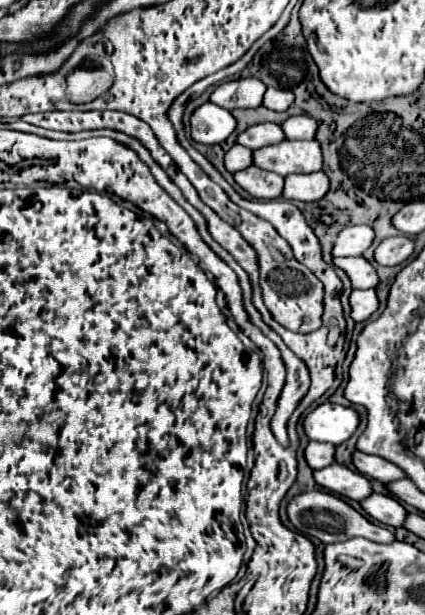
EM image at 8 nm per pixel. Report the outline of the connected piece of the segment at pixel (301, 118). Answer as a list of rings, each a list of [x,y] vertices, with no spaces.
[[[296,115],[288,117],[280,127],[288,139],[314,139],[318,125],[308,115]]]

